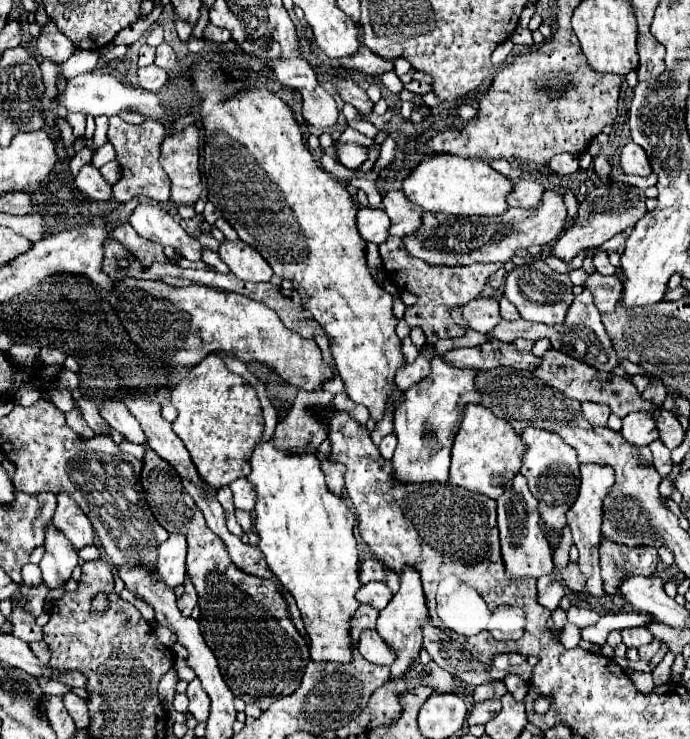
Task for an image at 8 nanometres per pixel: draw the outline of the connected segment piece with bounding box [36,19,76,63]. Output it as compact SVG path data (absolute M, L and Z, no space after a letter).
M52 19L44 25L36 47L44 59L50 59L54 63L64 63L76 51L72 41L60 33Z

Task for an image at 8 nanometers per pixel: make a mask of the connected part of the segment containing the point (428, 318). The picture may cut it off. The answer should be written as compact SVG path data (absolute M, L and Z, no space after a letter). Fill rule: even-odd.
M390 237L388 241L384 241L380 245L380 257L384 263L384 269L388 273L388 277L400 287L406 289L414 295L418 295L418 303L414 307L408 307L404 313L404 319L410 327L422 327L426 333L428 343L436 343L440 339L448 339L448 337L458 337L464 335L466 329L462 329L460 325L454 323L454 319L450 317L450 309L468 303L470 299L474 299L478 295L480 289L484 289L484 285L488 283L488 277L498 271L502 265L498 263L488 263L488 265L470 265L470 267L446 267L446 265L430 265L422 259L416 259L412 255L408 255L404 243L400 237Z

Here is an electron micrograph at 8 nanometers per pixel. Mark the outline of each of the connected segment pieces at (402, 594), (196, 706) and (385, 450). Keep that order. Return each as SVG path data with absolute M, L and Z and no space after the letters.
M406 567L400 575L400 589L392 597L392 601L386 605L386 609L380 611L376 631L382 635L382 639L398 653L398 659L392 665L390 679L402 677L406 673L410 661L418 659L418 651L422 649L422 621L428 621L428 609L424 601L424 591L420 583L420 575L416 573L414 567Z
M194 679L194 681L188 683L186 695L190 699L190 713L196 717L198 723L204 723L208 719L208 713L210 713L210 699L204 693L204 689L202 689L202 685L200 685L198 679Z
M388 433L384 439L382 439L382 443L380 443L380 455L384 457L384 459L392 459L392 453L394 453L394 449L396 449L396 435L394 433Z

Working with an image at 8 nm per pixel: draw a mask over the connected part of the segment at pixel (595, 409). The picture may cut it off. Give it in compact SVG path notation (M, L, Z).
M582 403L582 411L584 411L584 417L586 417L592 425L606 425L606 421L608 421L608 417L610 417L610 407L608 407L608 405Z

